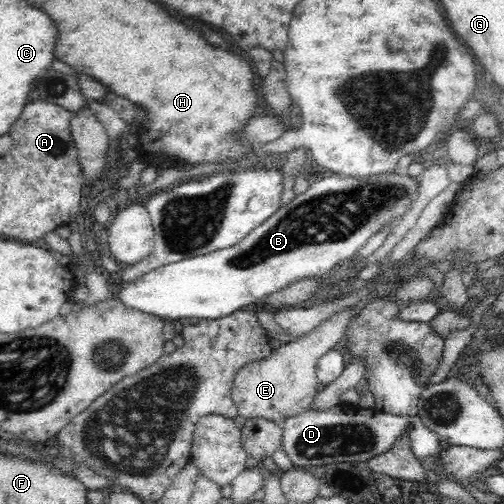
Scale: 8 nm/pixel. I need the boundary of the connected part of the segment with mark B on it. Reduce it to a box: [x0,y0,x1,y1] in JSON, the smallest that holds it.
[118,171,419,324]

